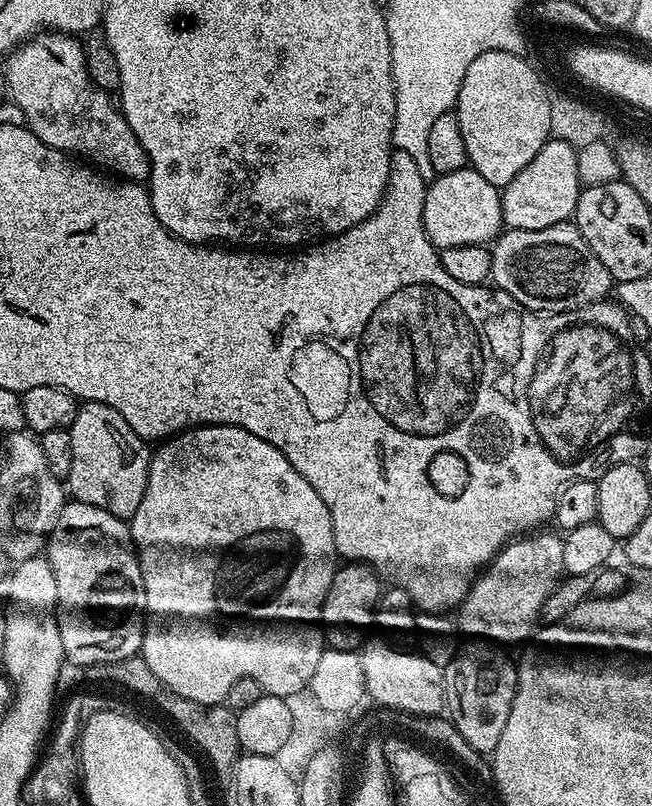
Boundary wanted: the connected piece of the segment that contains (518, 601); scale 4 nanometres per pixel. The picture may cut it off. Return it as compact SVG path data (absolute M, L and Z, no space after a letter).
M536 530L505 544L473 580L454 616L463 635L465 632L472 636L468 638L475 638L480 642L508 646L504 644L523 645L537 631L536 619L541 619L544 603L556 589L564 572L563 539L555 531L544 531L548 530Z

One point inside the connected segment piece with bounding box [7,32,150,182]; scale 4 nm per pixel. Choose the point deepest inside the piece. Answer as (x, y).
(47, 77)

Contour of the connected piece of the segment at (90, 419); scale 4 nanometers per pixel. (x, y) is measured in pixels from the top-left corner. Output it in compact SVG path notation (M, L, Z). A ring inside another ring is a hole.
M89 400L81 403L76 410L74 422L66 430L70 434L70 470L66 477L66 488L71 499L77 504L98 506L98 510L106 510L118 519L128 522L138 510L138 502L142 502L142 494L146 494L148 481L149 445L134 430L130 430L130 422L118 414L110 406L102 402Z

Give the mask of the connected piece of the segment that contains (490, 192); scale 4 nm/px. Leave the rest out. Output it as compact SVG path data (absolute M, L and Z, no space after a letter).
M471 166L462 170L454 170L445 176L437 175L428 185L426 206L422 210L424 229L430 242L438 250L450 246L470 246L471 244L491 245L505 227L500 193L501 189L486 182L486 178L482 178L482 174L478 174Z

